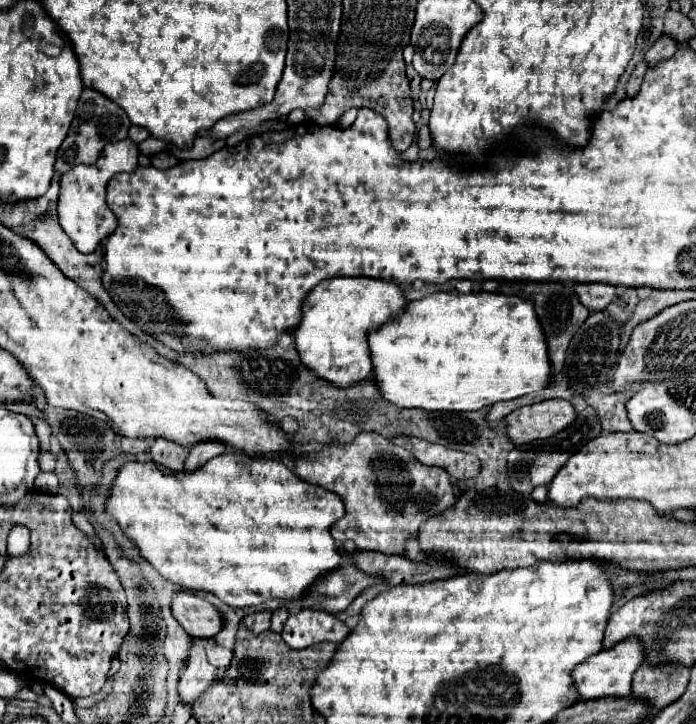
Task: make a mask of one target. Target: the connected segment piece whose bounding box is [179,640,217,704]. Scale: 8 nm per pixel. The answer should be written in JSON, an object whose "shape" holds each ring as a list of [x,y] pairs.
{"shape":[[[195,640],[187,668],[183,670],[179,680],[179,692],[183,702],[185,704],[195,702],[205,692],[205,688],[213,684],[215,676],[217,676],[217,668],[211,666],[205,656],[205,640]]]}

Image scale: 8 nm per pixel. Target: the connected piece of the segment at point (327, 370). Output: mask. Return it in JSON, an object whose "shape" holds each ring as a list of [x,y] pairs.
{"shape":[[[329,278],[319,282],[313,292],[309,292],[309,298],[305,298],[301,326],[293,332],[301,362],[305,362],[317,378],[325,378],[325,382],[337,388],[347,388],[371,378],[373,366],[365,342],[367,332],[395,318],[405,302],[403,290],[397,284],[377,278]]]}

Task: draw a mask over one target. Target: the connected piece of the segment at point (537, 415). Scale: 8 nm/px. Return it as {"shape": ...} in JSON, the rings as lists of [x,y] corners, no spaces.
{"shape":[[[543,400],[531,406],[521,406],[511,412],[505,420],[507,436],[513,444],[527,444],[539,438],[551,438],[565,430],[577,412],[571,402],[565,400]]]}

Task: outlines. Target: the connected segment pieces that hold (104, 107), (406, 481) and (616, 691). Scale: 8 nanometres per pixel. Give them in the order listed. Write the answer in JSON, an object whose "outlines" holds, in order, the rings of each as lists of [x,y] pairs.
{"outlines":[[[[85,88],[77,110],[75,110],[75,118],[71,124],[71,130],[67,134],[67,138],[63,140],[59,152],[57,152],[57,162],[55,162],[55,170],[63,172],[63,166],[71,168],[77,164],[95,164],[101,150],[109,144],[109,142],[119,142],[127,138],[129,132],[129,118],[127,114],[121,110],[121,106],[117,106],[115,102],[111,102],[109,98],[105,98],[101,92],[93,90],[93,88]]],[[[363,432],[359,434],[351,444],[347,446],[329,446],[327,450],[319,454],[309,454],[303,458],[297,458],[295,472],[303,482],[317,484],[333,494],[337,494],[345,504],[345,516],[331,528],[331,534],[335,542],[353,540],[355,548],[361,552],[383,552],[383,554],[403,554],[405,552],[405,540],[417,538],[421,522],[429,520],[431,516],[439,516],[445,510],[455,506],[455,494],[453,484],[449,480],[449,474],[441,468],[435,472],[419,472],[421,462],[415,458],[409,458],[409,454],[403,448],[397,448],[393,442],[383,438],[375,432]]],[[[629,638],[625,642],[619,642],[611,650],[603,650],[601,654],[595,654],[595,656],[587,658],[585,662],[581,662],[579,666],[573,668],[573,682],[577,686],[579,700],[609,698],[609,696],[623,698],[625,694],[631,692],[633,672],[641,666],[643,658],[645,658],[643,646],[641,646],[641,642],[637,642],[637,638]]]]}

